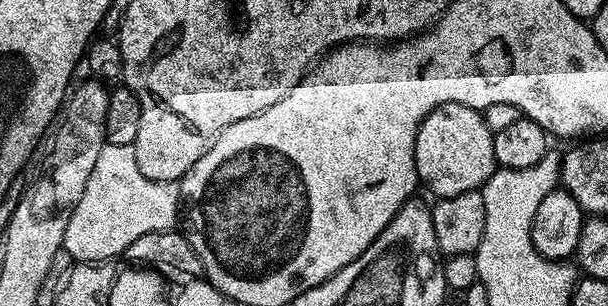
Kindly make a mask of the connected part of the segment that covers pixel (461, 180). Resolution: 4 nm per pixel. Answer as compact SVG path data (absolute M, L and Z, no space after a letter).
M444 103L426 116L416 135L414 162L418 180L427 185L441 199L464 195L464 191L481 190L494 170L499 168L494 154L494 132L488 127L485 116L472 107L460 103Z

